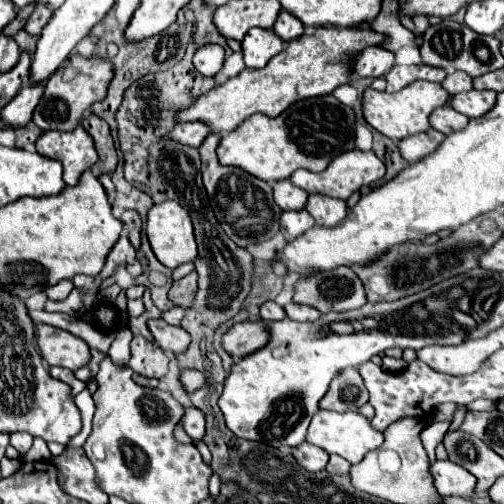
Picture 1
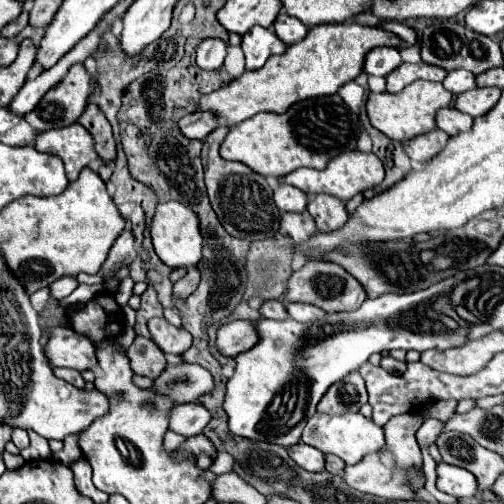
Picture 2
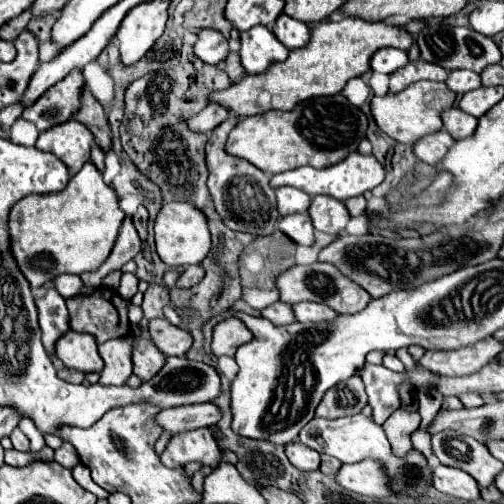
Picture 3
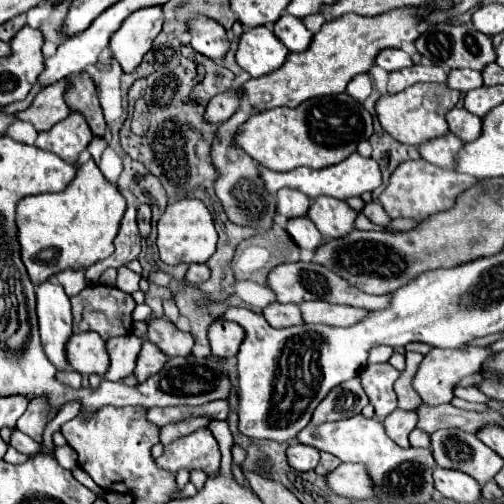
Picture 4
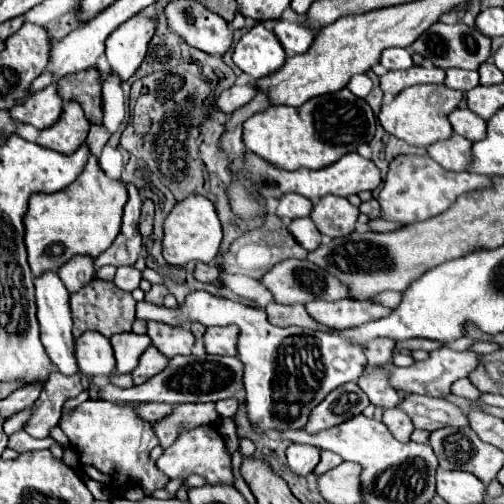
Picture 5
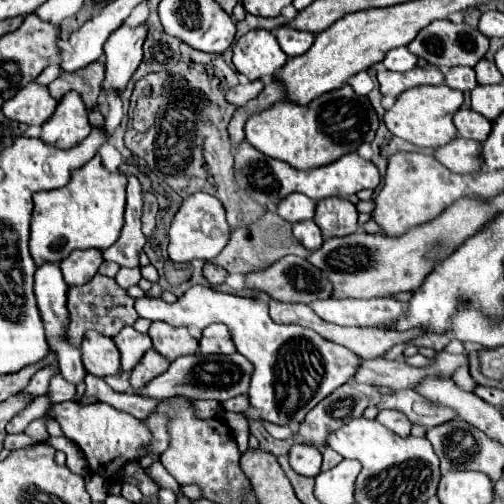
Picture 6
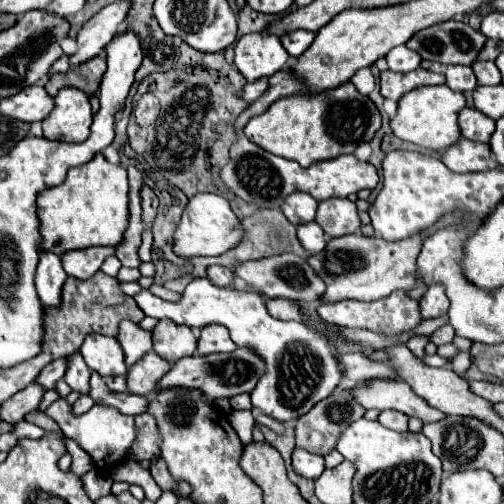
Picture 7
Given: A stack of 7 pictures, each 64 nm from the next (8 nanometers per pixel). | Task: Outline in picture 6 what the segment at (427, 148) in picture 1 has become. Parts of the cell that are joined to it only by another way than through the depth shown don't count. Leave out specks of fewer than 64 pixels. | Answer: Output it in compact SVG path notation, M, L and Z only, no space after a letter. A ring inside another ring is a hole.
M458 136L452 142L448 142L446 146L436 150L436 160L458 174L482 170L484 168L482 144L476 140L466 140Z

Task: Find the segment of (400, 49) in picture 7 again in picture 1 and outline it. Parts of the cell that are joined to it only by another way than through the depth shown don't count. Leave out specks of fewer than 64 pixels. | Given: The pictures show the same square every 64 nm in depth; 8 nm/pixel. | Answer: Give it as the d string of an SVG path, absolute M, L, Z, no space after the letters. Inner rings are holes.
M370 46L360 52L354 60L354 74L358 76L368 76L368 78L378 78L384 76L392 66L396 64L396 54L382 48L382 46Z

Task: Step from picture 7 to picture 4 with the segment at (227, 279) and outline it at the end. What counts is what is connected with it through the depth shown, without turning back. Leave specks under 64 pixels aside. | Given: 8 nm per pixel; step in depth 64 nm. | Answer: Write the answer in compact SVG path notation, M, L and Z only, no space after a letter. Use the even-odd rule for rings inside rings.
M190 264L190 270L186 272L186 282L190 284L202 284L210 278L210 270L206 264Z

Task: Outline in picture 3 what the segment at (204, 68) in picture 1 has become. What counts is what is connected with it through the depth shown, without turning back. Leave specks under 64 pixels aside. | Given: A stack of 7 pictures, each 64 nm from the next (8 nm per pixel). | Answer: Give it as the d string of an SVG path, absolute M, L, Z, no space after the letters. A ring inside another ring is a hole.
M202 28L198 32L198 40L194 44L194 52L206 64L218 64L228 56L228 40L222 36L220 30Z

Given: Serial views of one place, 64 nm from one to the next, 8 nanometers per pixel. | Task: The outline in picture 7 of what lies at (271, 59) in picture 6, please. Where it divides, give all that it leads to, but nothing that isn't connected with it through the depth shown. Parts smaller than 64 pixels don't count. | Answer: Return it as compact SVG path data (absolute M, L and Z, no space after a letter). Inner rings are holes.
M246 34L234 48L234 64L248 82L272 76L288 66L288 52L274 34Z

